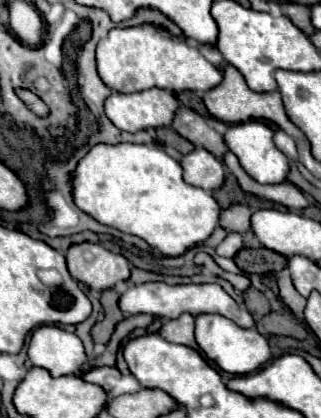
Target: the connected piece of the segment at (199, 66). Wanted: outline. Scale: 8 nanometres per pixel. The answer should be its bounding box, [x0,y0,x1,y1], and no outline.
[97,24,223,94]

